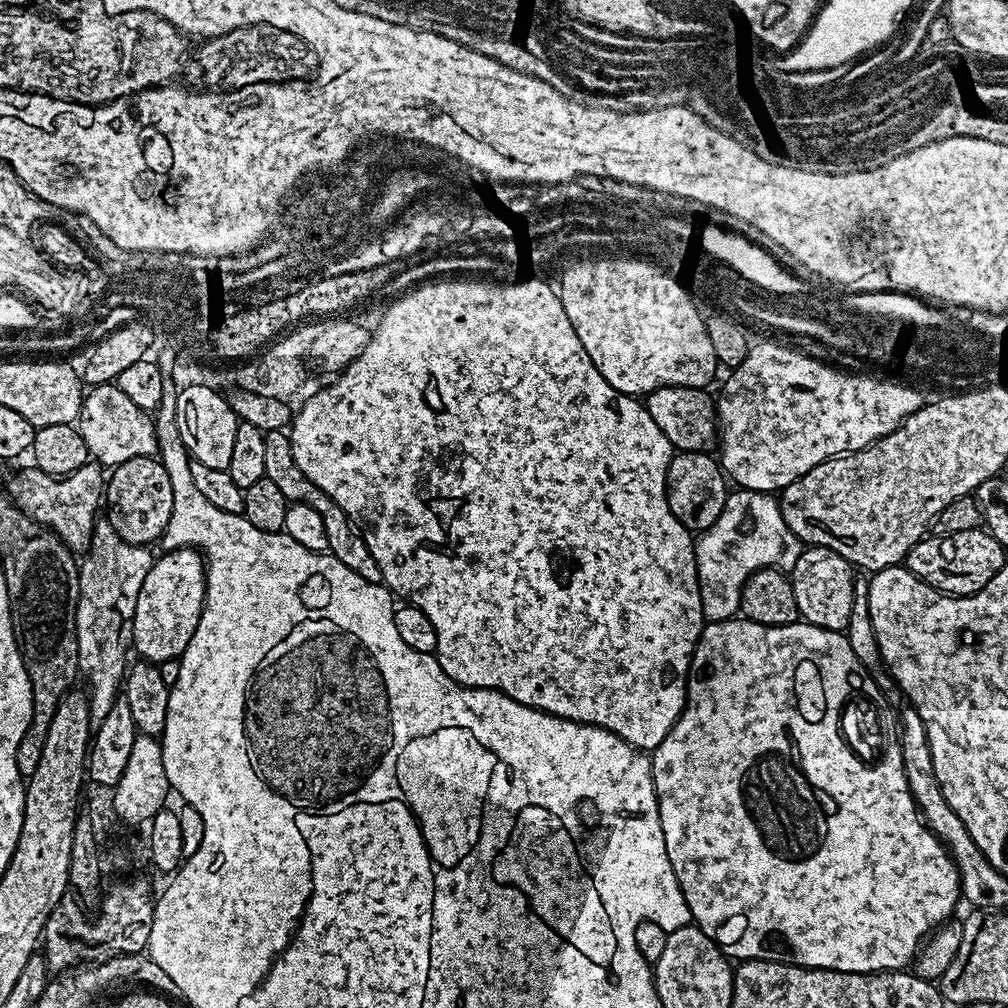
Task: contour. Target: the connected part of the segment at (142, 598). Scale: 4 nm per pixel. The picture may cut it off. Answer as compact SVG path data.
M173 548L163 555L161 560L160 557L153 559L150 574L146 574L146 582L142 582L142 594L138 594L132 627L132 648L135 655L159 665L179 658L186 646L190 646L190 638L194 638L194 630L198 630L198 618L204 609L206 594L206 561L195 548Z

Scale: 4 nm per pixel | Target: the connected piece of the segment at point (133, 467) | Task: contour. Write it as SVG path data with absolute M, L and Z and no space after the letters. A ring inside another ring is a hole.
M156 456L130 458L111 469L106 480L106 518L123 540L131 544L155 545L164 534L166 522L170 522L170 510L174 510L174 490L170 487L170 474L166 474L166 466L162 466Z

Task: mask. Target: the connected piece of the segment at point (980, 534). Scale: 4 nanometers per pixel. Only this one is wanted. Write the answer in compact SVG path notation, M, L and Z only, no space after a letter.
M979 527L966 530L963 534L925 536L909 550L906 567L918 579L937 588L939 592L949 596L972 596L982 590L982 586L986 586L986 582L990 582L998 570L1002 570L1006 562L1004 554L1006 548L992 537L992 533Z

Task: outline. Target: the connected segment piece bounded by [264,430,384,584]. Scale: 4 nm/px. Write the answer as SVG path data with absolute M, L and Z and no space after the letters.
M284 430L265 432L264 441L266 442L264 476L270 478L270 482L276 483L278 490L282 490L282 494L289 502L305 504L318 510L318 515L322 517L322 523L326 526L328 551L338 558L338 562L342 562L342 566L350 566L350 570L354 570L354 574L366 578L366 582L383 584L382 570L378 570L378 562L374 562L374 554L370 554L364 537L353 528L347 514L342 510L342 506L338 506L338 502L334 502L334 498L330 498L330 494L322 494L322 490L318 490L318 486L314 486L314 482L310 482L306 478L306 474L302 474L298 462L294 462L291 435Z

